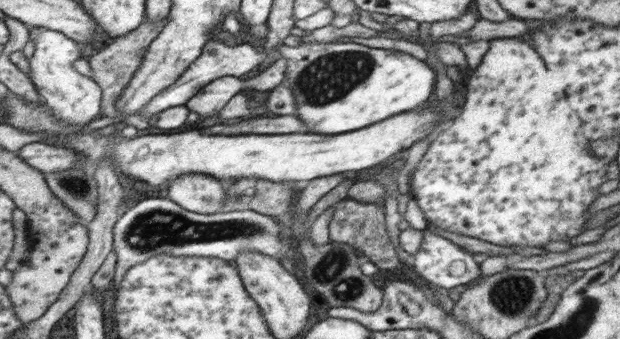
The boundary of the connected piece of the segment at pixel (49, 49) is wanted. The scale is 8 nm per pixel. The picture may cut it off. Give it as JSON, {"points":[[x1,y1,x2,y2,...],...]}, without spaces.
{"points":[[30,27,30,40,35,43,35,54,29,60,30,79,40,98,60,121,68,125,87,125,102,111,101,87,91,78,75,70,74,62,82,58,77,43,65,34,45,27]]}

